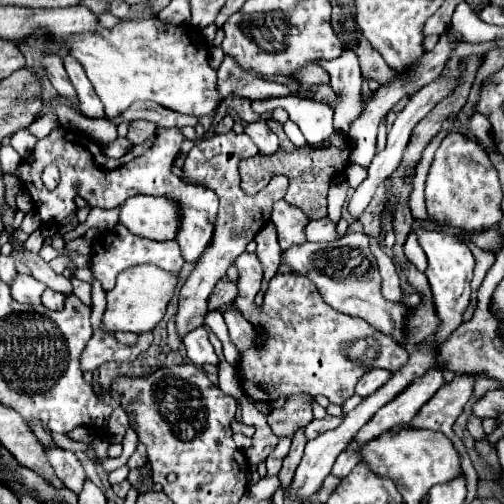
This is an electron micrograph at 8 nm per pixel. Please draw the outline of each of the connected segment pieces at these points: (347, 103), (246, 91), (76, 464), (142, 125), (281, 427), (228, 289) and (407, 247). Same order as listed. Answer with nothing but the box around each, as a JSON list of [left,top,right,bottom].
[[318,51,362,133],[218,57,288,103],[46,449,86,493],[128,121,156,145],[268,401,312,439],[208,279,238,311],[404,233,428,272]]

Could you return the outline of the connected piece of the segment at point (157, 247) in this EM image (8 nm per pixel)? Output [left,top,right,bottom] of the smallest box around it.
[90,223,184,291]

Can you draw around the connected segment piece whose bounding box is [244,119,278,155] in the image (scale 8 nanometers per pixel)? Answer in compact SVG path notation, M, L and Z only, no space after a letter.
M264 119L246 125L244 133L252 137L252 141L258 145L260 153L264 153L264 155L272 155L278 149L278 137L270 131L270 127L266 125Z

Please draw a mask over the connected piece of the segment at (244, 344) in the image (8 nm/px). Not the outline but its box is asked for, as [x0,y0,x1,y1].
[224,309,254,355]

